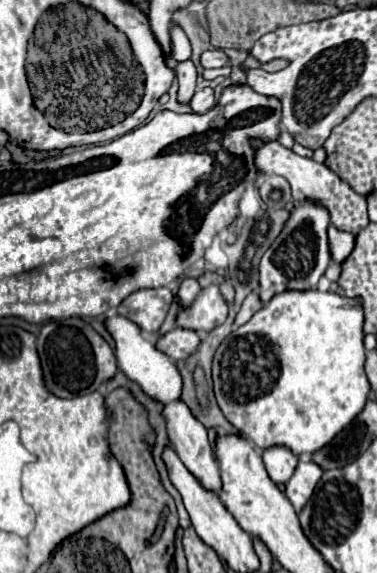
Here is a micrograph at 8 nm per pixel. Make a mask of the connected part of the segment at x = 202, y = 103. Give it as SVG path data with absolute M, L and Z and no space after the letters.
M202 88L202 90L196 90L194 92L194 96L192 96L192 100L190 100L190 108L194 110L194 112L204 112L204 110L210 110L212 106L214 106L214 102L216 102L216 94L214 94L214 90L212 88Z

